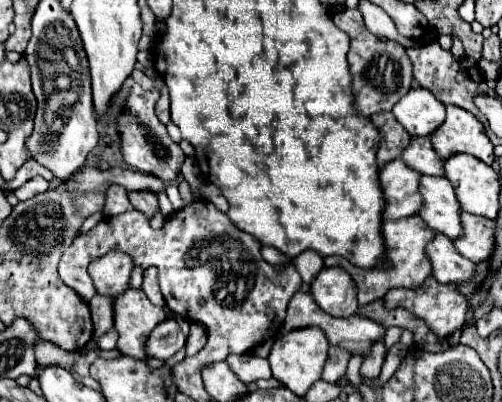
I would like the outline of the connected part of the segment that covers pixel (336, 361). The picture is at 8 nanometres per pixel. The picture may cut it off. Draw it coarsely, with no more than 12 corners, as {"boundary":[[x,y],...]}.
{"boundary":[[330,345],[322,379],[334,383],[346,373],[350,353]]}

